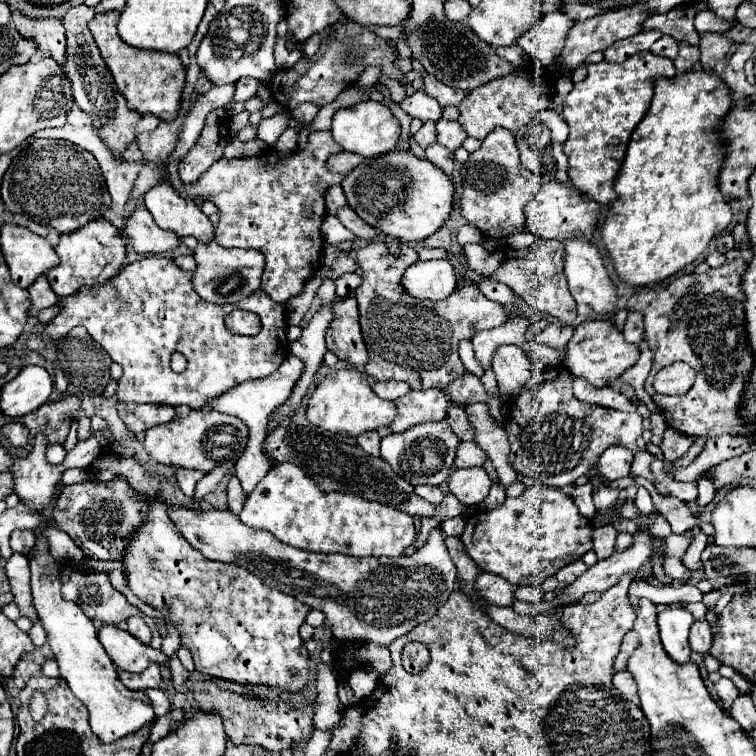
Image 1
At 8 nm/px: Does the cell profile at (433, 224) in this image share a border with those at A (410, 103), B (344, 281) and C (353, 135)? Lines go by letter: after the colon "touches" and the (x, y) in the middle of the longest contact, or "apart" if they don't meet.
A: apart
B: apart
C: touches (381, 154)

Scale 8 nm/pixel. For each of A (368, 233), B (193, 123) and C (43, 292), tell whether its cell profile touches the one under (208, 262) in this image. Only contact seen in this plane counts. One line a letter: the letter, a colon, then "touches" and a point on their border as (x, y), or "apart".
A: apart
B: touches (246, 248)
C: apart

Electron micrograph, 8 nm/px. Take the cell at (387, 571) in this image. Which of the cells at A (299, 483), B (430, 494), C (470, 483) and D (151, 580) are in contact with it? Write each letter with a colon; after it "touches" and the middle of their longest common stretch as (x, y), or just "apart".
A: touches (315, 550)
B: apart
C: apart
D: touches (235, 563)

